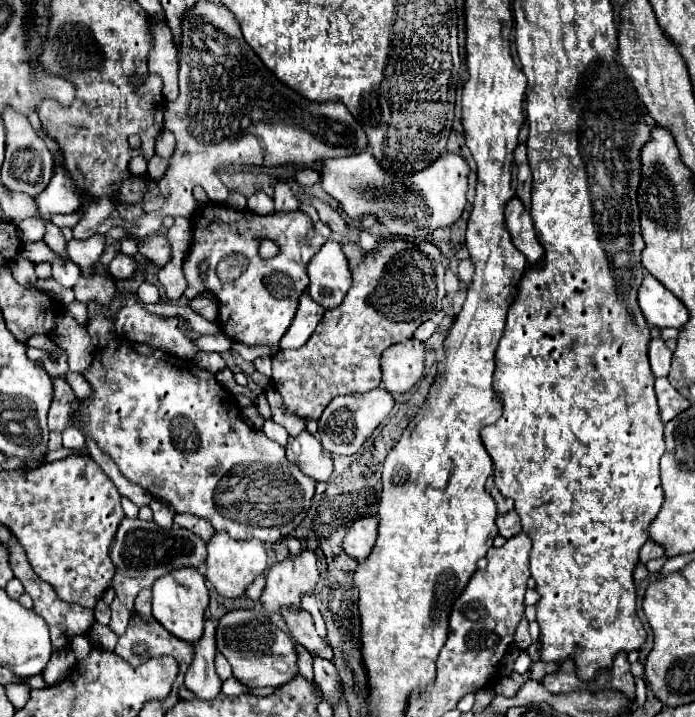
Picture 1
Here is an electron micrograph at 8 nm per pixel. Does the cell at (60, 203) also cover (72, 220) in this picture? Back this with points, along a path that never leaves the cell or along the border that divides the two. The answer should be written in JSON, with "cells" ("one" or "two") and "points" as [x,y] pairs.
{"cells":"two","points":[[50,221],[53,215],[69,215],[73,214],[74,212],[77,212],[77,210],[81,208]]}

